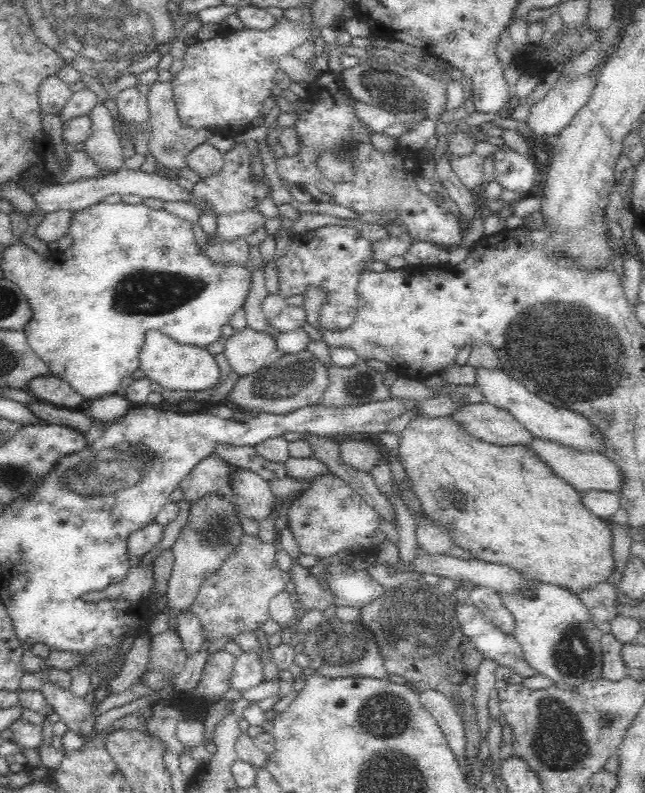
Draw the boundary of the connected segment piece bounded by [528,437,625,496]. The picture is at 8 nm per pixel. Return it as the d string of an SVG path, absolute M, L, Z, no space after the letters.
M540 438L532 440L532 444L528 447L544 460L544 463L563 480L566 480L572 488L574 488L581 496L592 490L602 490L603 492L612 492L620 494L624 488L624 475L620 471L618 465L612 463L604 454L583 454L583 452L575 452L567 450L562 446L558 446L554 442L545 442Z

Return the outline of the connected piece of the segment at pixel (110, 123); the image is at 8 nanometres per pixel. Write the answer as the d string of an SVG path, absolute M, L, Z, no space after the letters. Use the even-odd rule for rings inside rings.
M98 102L86 112L90 115L92 134L85 140L84 151L90 155L98 168L116 171L124 164L122 145L114 132L114 119L106 106Z

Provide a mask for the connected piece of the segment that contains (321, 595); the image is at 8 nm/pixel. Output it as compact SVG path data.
M294 561L289 570L289 576L291 577L291 582L296 585L295 592L305 612L314 609L324 611L331 606L337 606L334 602L333 594L323 589L307 568L303 568L296 561Z

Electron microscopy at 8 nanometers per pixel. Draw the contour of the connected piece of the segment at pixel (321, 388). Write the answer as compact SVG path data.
M307 348L296 354L282 355L272 364L252 374L240 377L227 394L225 404L244 408L246 411L269 412L270 414L288 414L303 406L318 403L329 387L329 367Z

